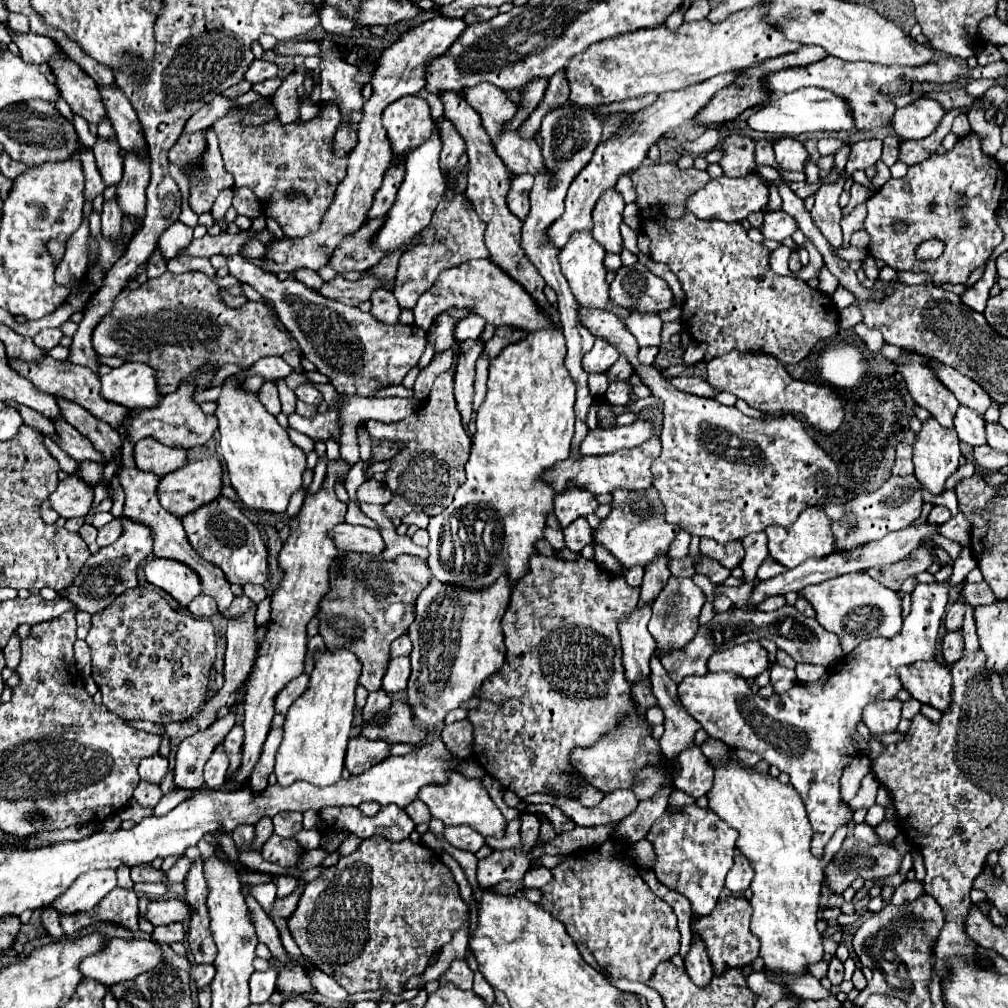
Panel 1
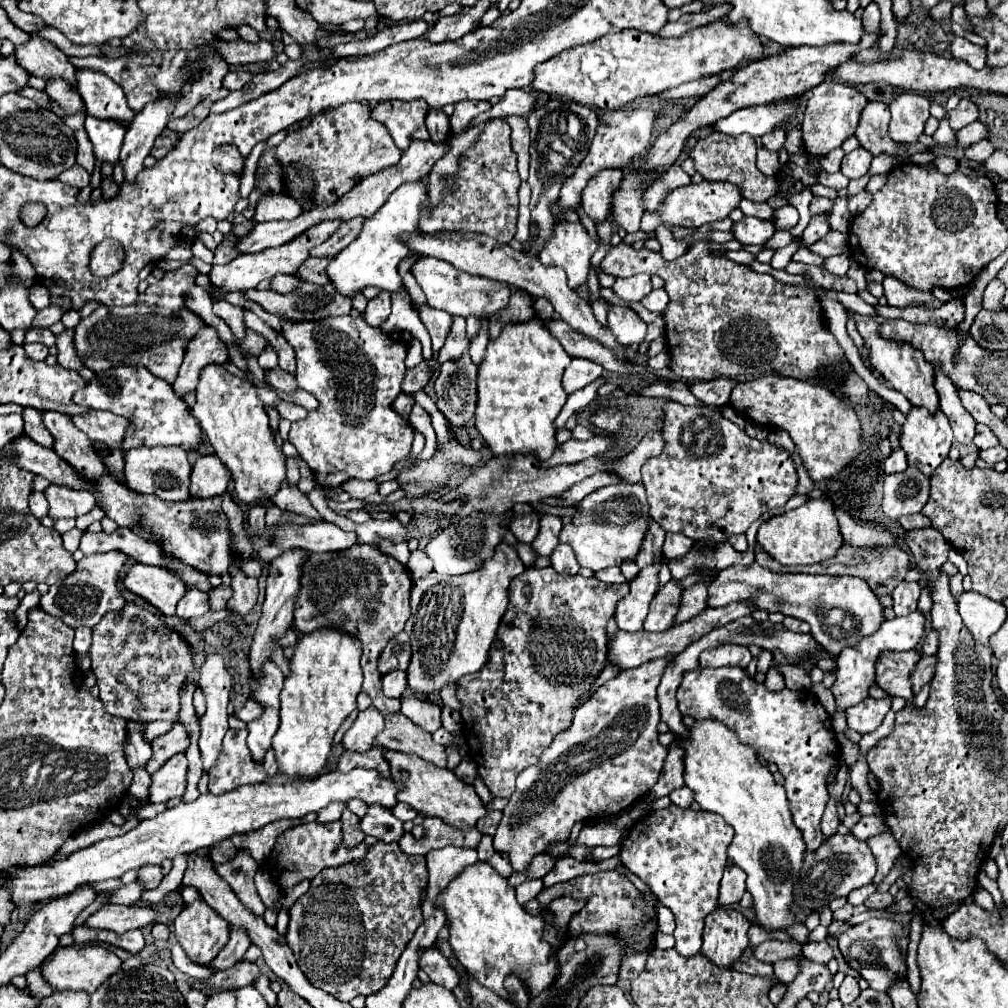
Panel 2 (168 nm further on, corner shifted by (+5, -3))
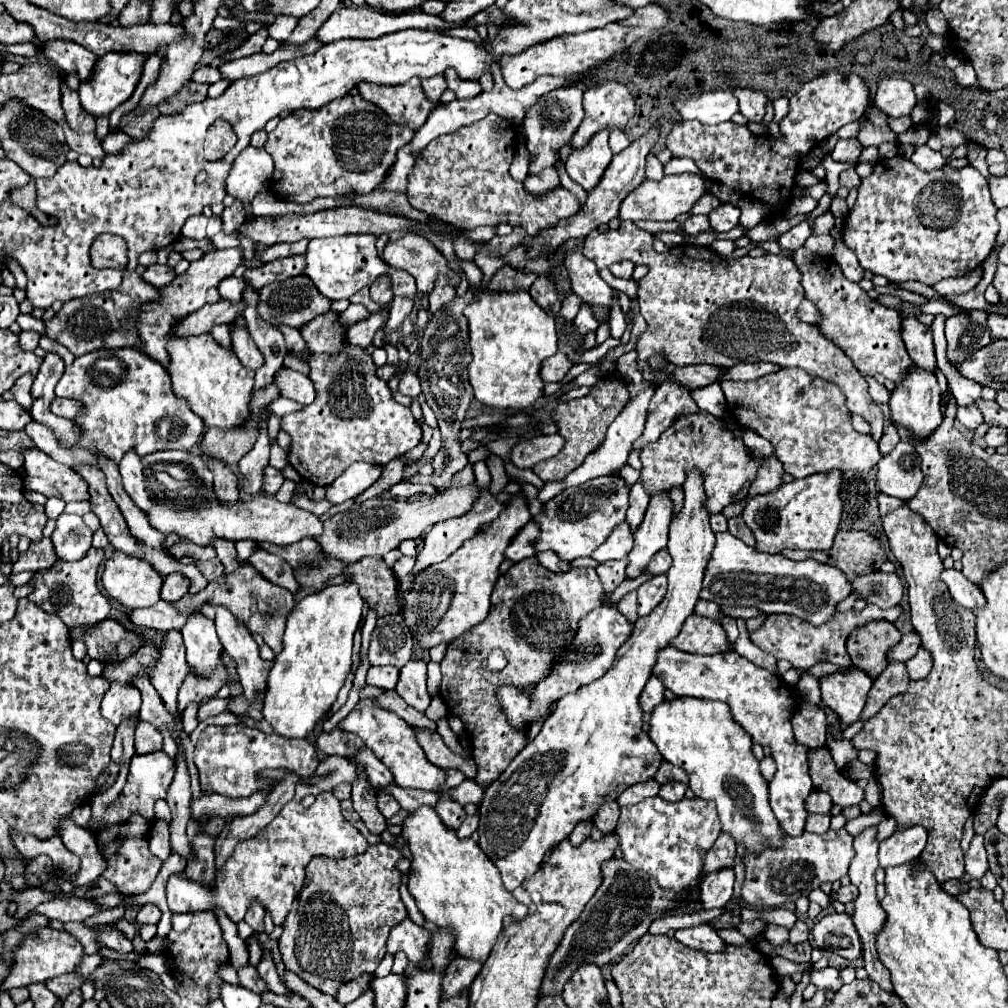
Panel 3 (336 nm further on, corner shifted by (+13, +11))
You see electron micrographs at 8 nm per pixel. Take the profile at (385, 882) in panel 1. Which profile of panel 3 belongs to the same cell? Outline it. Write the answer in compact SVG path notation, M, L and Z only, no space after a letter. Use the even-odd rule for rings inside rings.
M385 843L369 845L367 853L333 861L329 857L313 857L307 865L307 877L299 897L293 901L293 907L283 923L283 935L279 939L279 949L283 955L285 969L301 977L307 985L319 989L325 995L337 995L337 989L359 977L361 973L373 973L381 959L385 957L385 941L393 925L407 917L407 909L399 897L401 873L395 869L395 863L401 859L401 853Z

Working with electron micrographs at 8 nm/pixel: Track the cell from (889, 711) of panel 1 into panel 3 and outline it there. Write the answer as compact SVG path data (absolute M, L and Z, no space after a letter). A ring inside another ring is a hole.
M855 667L819 679L823 703L827 703L829 709L833 709L839 715L839 719L847 725L859 719L871 685L873 679Z

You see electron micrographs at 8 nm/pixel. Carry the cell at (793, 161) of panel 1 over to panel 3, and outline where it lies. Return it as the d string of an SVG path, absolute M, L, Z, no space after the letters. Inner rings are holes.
M735 89L733 91L739 101L739 113L745 115L749 121L761 121L765 115L767 97L761 91L753 89Z

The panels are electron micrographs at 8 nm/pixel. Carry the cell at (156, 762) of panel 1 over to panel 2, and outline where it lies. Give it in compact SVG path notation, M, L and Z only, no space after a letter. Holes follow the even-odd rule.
M127 721L127 729L129 729L129 739L127 739L127 763L131 769L135 767L145 767L147 761L151 759L151 745L147 741L143 741L143 723L135 723L135 721Z

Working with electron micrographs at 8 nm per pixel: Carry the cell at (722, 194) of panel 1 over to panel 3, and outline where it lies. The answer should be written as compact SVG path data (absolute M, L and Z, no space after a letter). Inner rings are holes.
M683 173L683 175L669 175L663 177L661 181L645 179L635 191L631 191L621 207L619 207L619 219L621 221L641 221L641 219L651 219L651 221L673 221L681 213L689 213L689 209L699 201L699 197L705 193L705 177Z

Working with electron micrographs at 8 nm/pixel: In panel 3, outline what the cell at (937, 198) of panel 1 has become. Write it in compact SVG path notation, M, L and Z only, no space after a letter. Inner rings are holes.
M897 155L881 159L873 173L861 181L855 207L845 219L843 241L857 255L859 265L873 275L883 275L891 283L919 281L935 285L945 277L961 277L987 259L999 233L995 215L997 207L991 203L987 181L971 165L963 169L947 165L937 171L921 171L909 159Z

